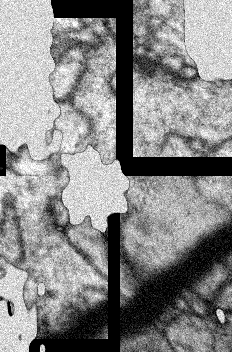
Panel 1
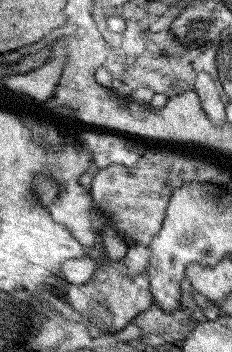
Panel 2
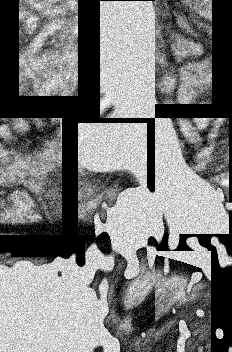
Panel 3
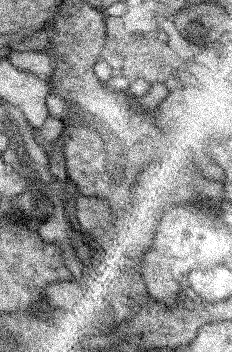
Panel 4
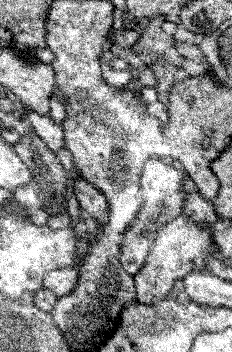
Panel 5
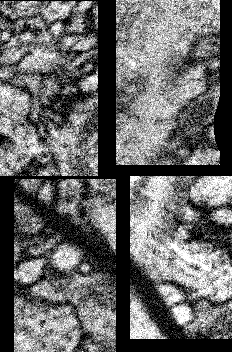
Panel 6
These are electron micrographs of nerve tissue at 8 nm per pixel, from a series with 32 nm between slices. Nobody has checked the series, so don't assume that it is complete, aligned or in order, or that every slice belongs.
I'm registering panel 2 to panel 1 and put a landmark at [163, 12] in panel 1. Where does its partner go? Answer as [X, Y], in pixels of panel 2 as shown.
[136, 52]

